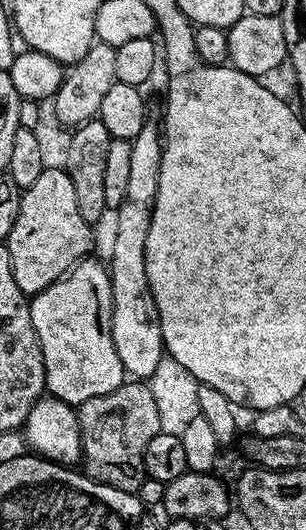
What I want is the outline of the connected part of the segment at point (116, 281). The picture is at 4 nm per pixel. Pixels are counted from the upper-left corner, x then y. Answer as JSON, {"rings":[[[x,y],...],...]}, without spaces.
{"rings":[[[145,123],[142,133],[131,140],[126,197],[122,197],[122,205],[114,211],[116,232],[112,235],[112,256],[106,259],[112,290],[114,349],[118,349],[125,372],[136,381],[147,381],[158,369],[158,361],[166,357],[158,305],[146,277],[146,236],[150,234],[154,201],[158,197],[158,173],[162,169],[162,131],[154,123]]]}

